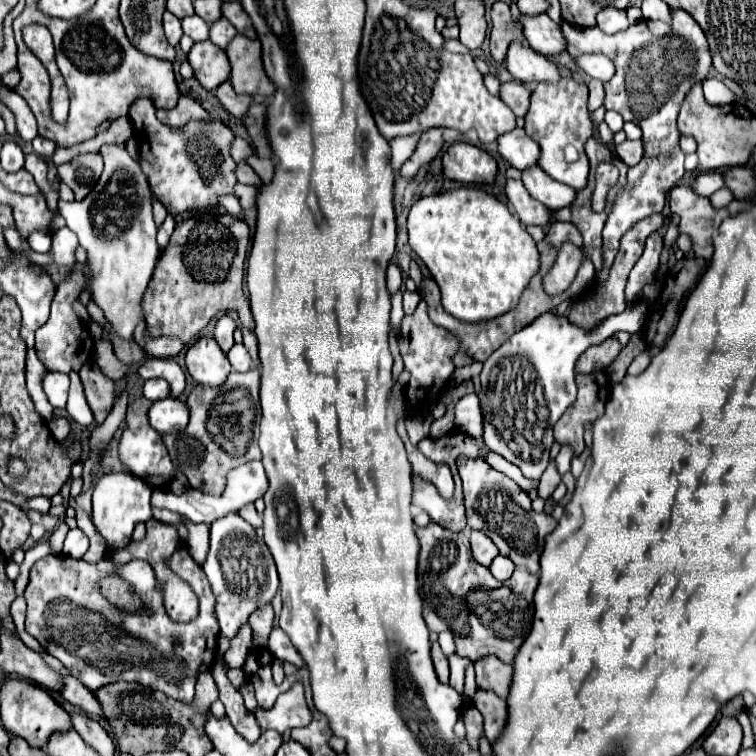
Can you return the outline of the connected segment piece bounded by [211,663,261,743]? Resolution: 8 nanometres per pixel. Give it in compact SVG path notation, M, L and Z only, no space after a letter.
M215 663L213 669L211 669L211 673L213 673L213 679L215 679L217 687L219 687L219 699L223 701L227 717L231 719L235 731L243 739L247 739L249 743L255 743L259 739L259 735L261 735L259 723L257 723L255 715L245 709L241 693L231 685L231 681L225 675L225 667L221 667L219 663Z

